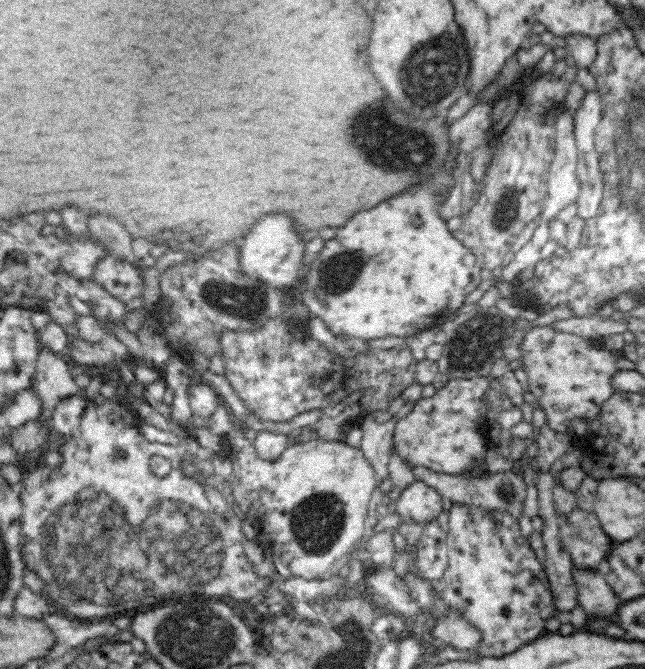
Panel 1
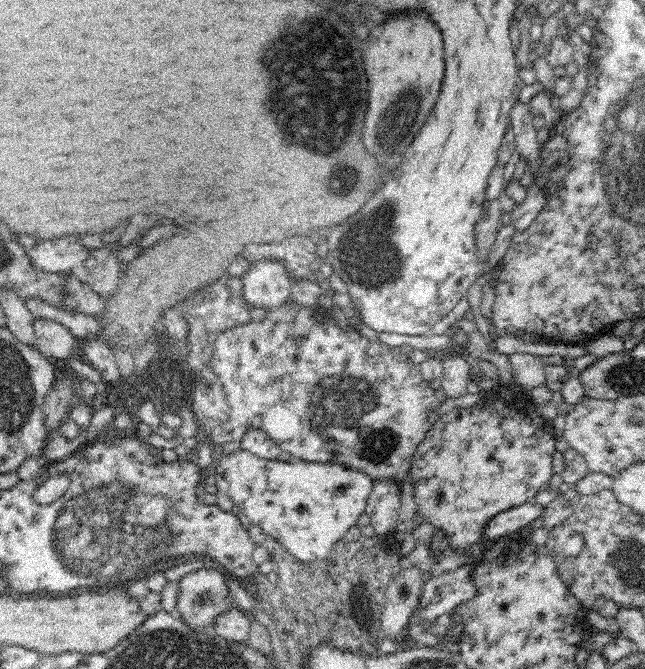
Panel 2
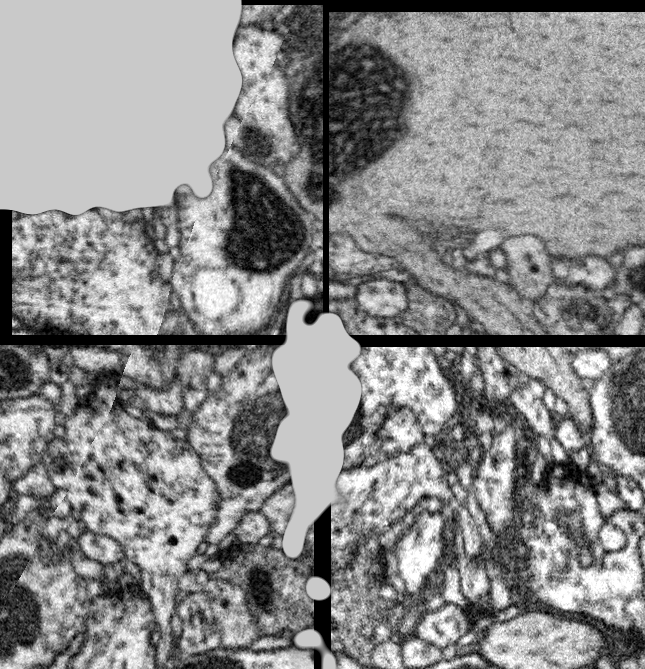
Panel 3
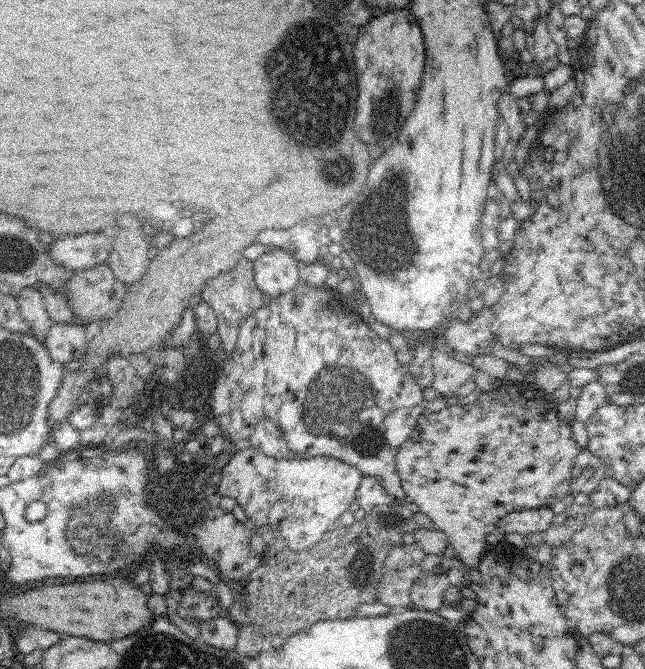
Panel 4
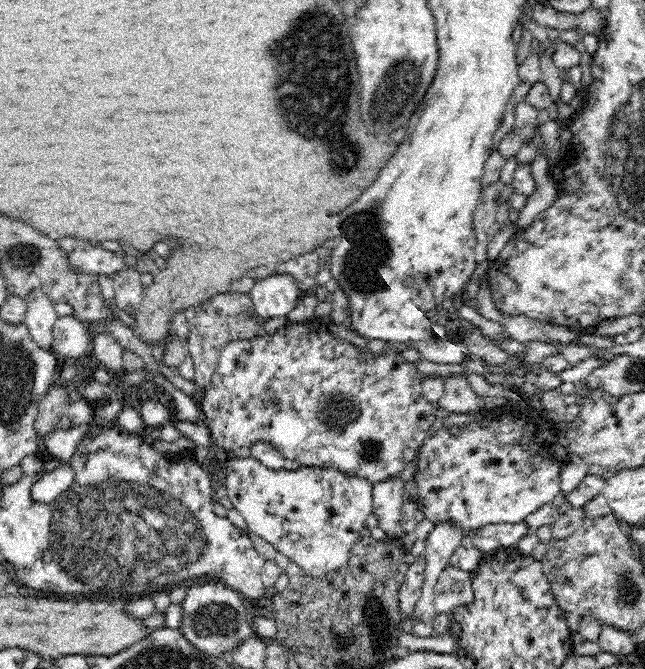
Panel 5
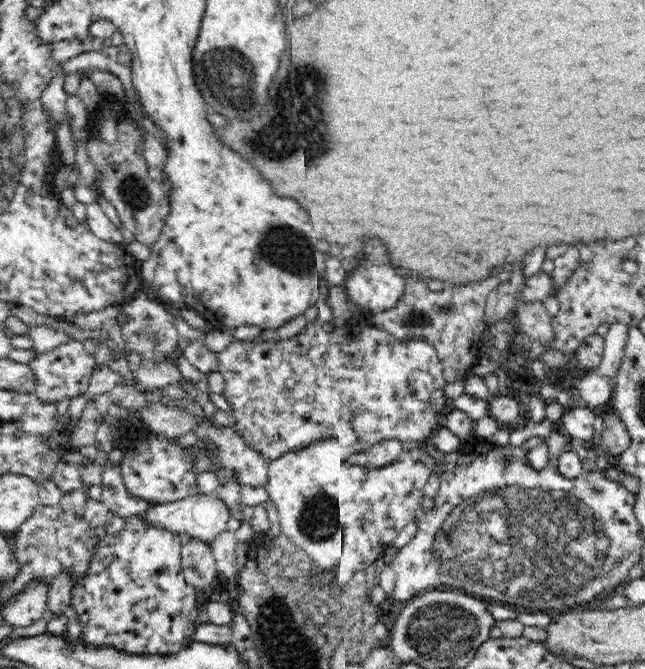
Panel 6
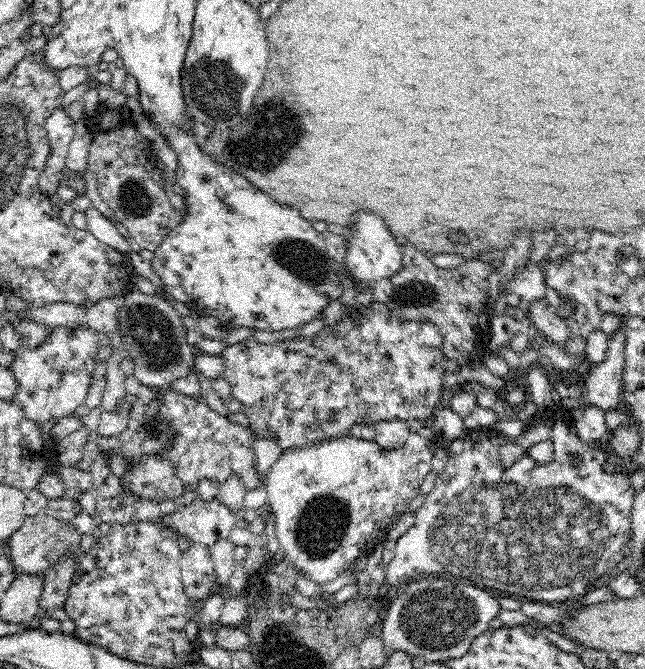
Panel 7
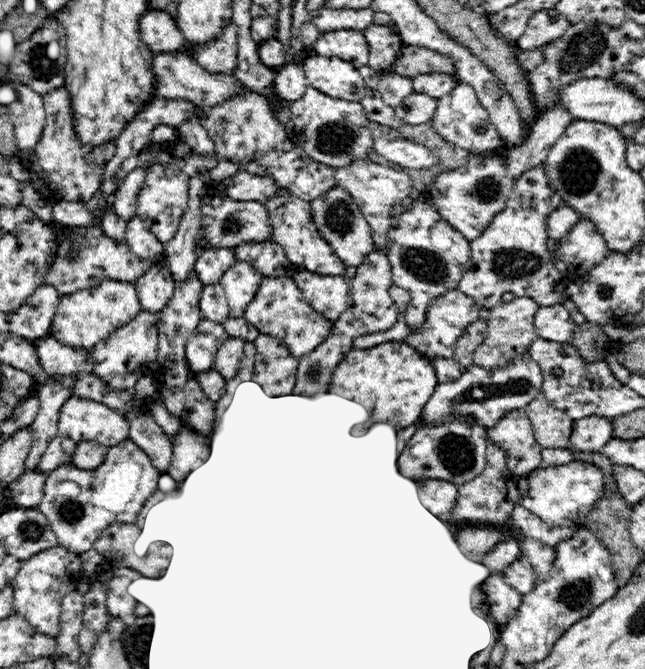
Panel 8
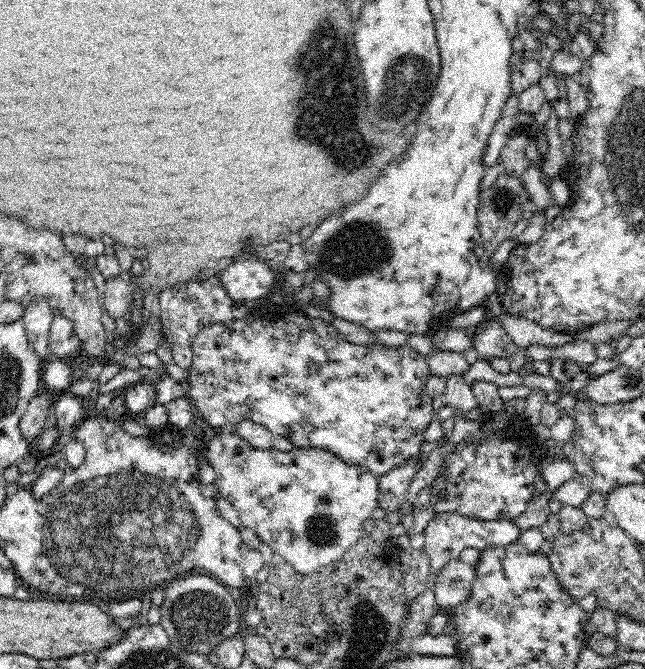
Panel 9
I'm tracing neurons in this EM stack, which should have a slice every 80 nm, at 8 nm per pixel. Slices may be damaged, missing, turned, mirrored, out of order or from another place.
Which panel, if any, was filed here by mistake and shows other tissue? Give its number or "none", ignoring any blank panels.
8

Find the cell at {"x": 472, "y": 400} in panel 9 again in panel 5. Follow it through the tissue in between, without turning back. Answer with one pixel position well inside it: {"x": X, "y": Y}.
{"x": 460, "y": 398}

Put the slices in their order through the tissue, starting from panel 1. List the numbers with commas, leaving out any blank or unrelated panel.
1, 7, 6, 9, 5, 2, 4, 3

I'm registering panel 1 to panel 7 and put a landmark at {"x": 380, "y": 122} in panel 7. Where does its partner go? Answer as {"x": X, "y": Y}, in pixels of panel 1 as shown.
{"x": 252, "y": 123}

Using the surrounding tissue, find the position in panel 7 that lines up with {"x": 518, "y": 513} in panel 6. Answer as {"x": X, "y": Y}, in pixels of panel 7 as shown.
{"x": 521, "y": 503}

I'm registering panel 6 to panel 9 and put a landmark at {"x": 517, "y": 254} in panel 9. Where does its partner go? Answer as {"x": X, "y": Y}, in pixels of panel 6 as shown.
{"x": 121, "y": 244}

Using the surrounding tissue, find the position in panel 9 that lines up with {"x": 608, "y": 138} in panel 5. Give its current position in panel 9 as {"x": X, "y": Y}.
{"x": 605, "y": 144}

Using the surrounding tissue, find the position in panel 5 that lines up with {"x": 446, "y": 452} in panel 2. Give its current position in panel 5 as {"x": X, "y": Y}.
{"x": 445, "y": 459}

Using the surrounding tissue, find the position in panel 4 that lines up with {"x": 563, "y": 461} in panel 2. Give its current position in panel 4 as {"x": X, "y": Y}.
{"x": 579, "y": 469}

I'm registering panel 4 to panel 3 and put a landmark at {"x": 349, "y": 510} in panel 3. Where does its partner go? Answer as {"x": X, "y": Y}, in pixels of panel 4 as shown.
{"x": 302, "y": 494}

